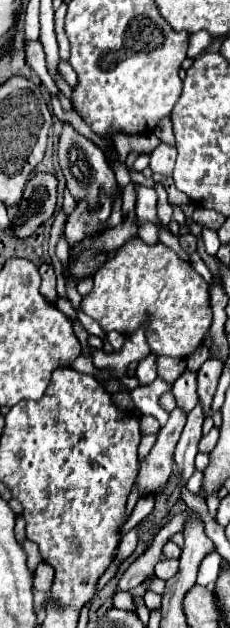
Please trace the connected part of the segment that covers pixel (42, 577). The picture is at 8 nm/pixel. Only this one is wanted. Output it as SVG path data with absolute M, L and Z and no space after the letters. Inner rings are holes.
M39 563L33 575L35 575L35 589L49 593L51 583L53 583L53 567L47 563Z

